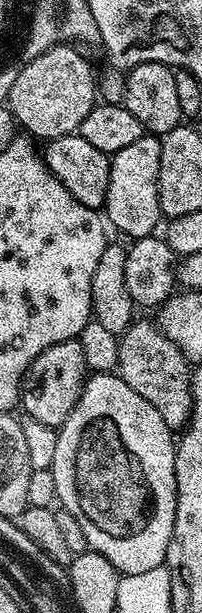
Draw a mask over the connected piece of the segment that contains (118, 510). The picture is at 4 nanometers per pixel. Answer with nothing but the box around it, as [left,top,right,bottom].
[51,373,177,575]

